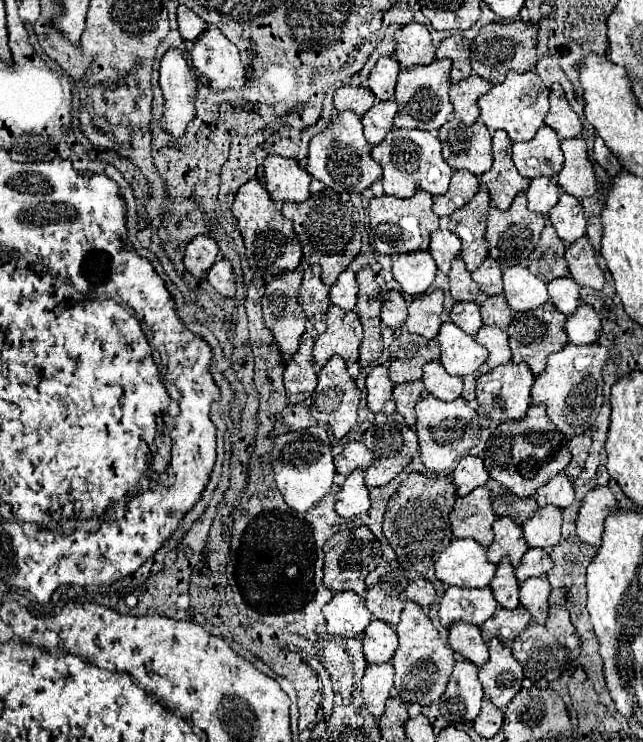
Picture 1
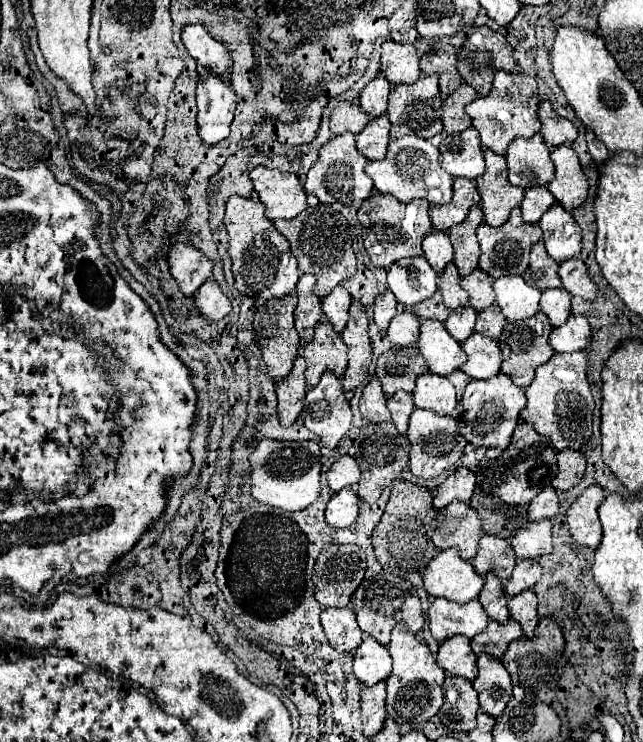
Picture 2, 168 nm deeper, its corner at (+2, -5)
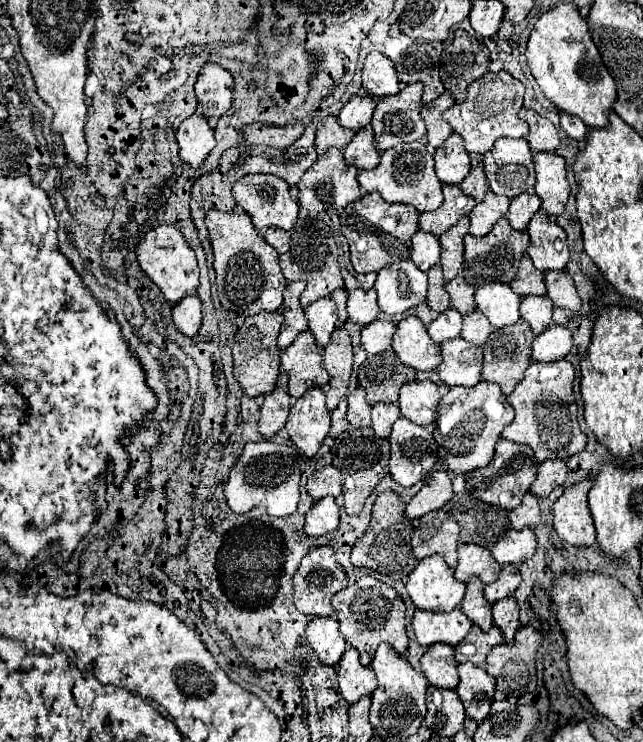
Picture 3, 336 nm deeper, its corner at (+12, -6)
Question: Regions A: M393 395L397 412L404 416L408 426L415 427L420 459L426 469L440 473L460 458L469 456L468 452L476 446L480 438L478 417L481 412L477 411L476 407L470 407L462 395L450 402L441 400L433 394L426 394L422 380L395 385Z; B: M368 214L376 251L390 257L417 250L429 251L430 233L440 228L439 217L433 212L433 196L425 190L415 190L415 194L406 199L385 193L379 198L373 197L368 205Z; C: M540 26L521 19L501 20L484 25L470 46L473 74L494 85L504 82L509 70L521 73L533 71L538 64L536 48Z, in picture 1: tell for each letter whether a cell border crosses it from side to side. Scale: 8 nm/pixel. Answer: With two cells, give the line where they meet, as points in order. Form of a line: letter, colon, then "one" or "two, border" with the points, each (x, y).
A: two, border (425, 393), (414, 407), (415, 426)
B: one
C: one

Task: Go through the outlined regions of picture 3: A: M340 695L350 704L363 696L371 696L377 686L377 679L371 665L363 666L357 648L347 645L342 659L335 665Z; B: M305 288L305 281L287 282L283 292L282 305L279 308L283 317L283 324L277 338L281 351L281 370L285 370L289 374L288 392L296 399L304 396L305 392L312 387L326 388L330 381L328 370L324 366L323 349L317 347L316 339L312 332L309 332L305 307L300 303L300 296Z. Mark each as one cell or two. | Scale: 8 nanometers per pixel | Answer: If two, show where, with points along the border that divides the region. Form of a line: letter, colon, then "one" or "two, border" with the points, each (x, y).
A: one
B: two, border (307, 330), (304, 329), (281, 351)

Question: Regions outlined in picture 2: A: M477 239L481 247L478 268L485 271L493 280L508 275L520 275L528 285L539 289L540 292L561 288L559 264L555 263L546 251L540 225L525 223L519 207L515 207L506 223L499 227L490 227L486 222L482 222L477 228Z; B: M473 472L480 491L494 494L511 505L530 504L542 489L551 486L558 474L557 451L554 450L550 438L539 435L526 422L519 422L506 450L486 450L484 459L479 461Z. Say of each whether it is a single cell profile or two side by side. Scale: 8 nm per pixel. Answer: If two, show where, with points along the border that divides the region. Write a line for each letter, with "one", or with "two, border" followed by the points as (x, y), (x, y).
A: two, border (542, 240), (539, 240), (530, 249), (527, 267), (522, 275)
B: one

